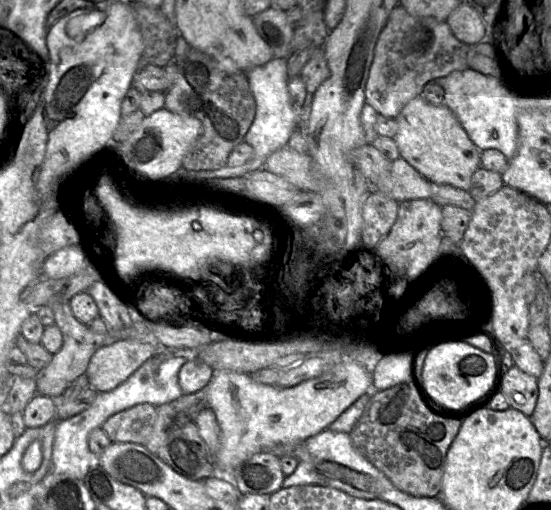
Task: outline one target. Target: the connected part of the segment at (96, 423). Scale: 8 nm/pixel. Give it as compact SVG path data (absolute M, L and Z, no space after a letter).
M166 352L150 357L125 382L114 390L98 392L92 405L83 412L62 421L57 421L52 451L53 471L84 480L87 473L96 464L96 457L88 446L88 437L92 430L102 427L112 415L139 404L151 404L156 407L174 401L183 395L178 382L181 367L188 360L175 357Z

